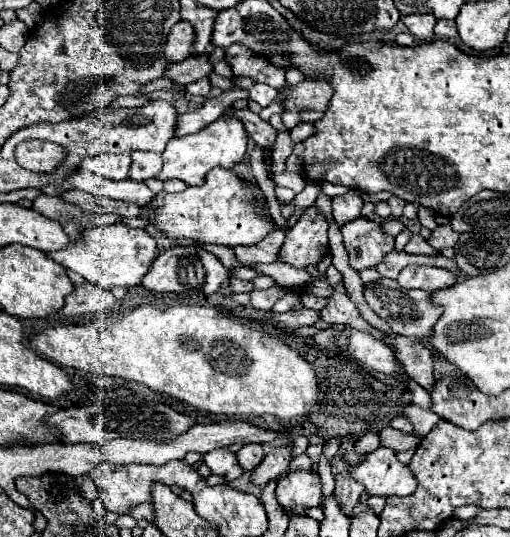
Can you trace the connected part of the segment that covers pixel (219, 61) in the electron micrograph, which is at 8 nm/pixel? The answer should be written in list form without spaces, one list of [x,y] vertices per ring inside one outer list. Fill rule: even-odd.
[[[215,47],[215,51],[213,53],[216,54],[216,59],[213,62],[214,66],[214,72],[217,75],[220,75],[225,78],[231,78],[233,76],[232,69],[230,68],[230,65],[228,64],[225,57],[225,51],[223,48]],[[230,71],[230,76],[229,76]]]

